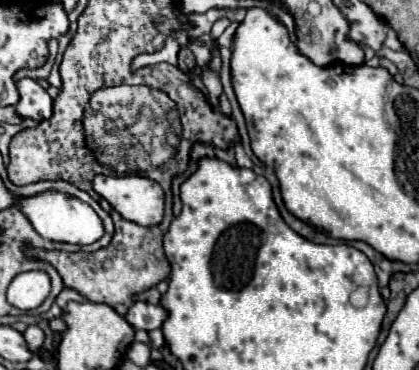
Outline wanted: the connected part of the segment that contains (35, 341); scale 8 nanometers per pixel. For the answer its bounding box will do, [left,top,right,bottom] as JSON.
[23,326,43,352]

